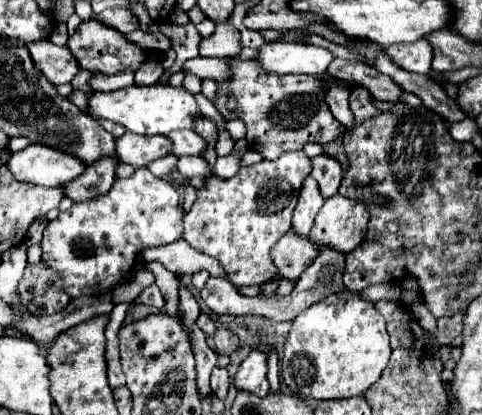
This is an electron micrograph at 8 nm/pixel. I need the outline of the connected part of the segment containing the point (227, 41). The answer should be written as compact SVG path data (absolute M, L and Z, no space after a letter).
M216 24L212 36L202 38L200 42L200 56L236 56L240 52L240 32L230 24Z

